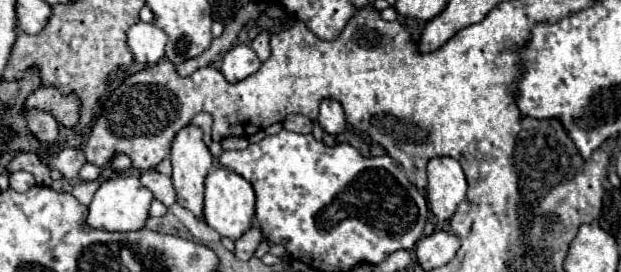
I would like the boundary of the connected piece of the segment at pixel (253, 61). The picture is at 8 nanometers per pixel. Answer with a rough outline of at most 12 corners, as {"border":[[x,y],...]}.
{"border":[[236,45],[224,55],[220,71],[230,83],[256,73],[260,59]]}

